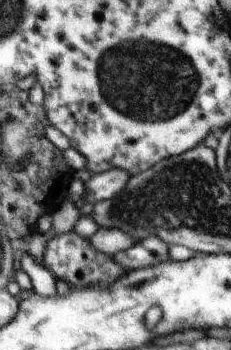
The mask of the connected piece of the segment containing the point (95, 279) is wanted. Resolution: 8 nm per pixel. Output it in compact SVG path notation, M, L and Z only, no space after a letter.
M74 231L60 233L47 240L43 254L43 265L55 276L56 280L64 280L70 289L106 289L120 276L124 276L124 267L117 265L110 255L95 249L90 238L77 235Z

